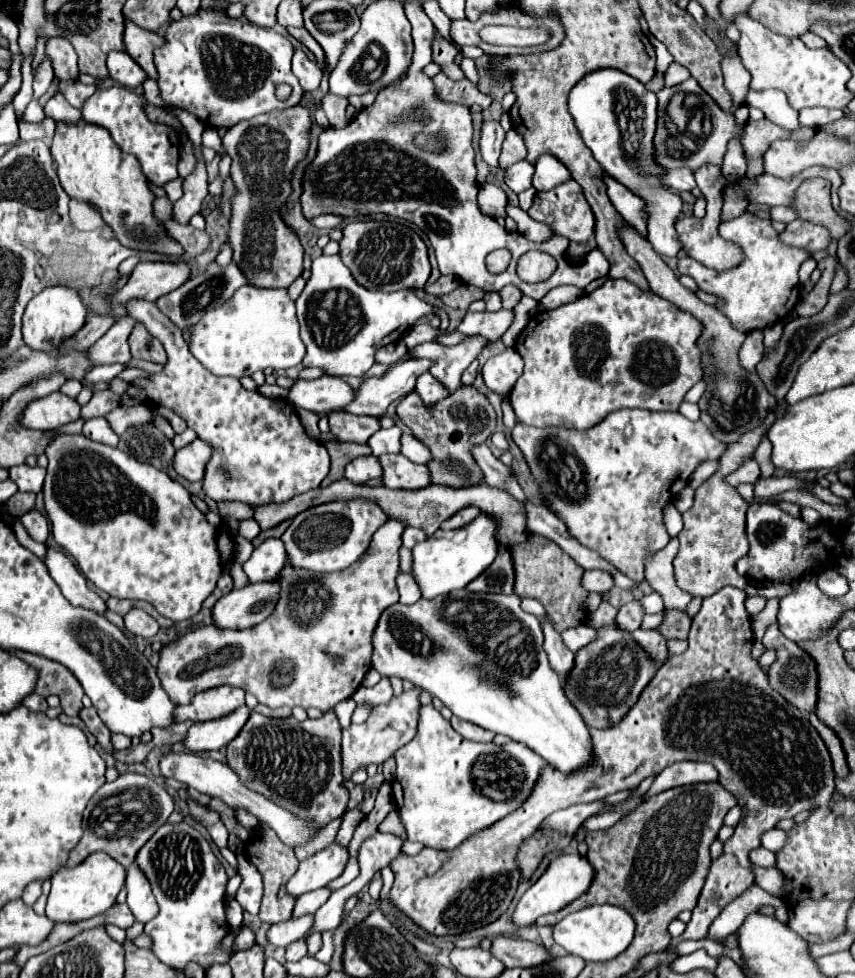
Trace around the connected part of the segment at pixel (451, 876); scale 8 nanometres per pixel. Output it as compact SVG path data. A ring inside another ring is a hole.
M724 587L704 599L698 615L692 619L686 653L670 655L670 659L658 669L652 683L648 683L636 705L630 709L630 713L624 715L622 721L606 729L590 729L592 747L596 749L596 765L588 765L588 769L580 769L580 773L568 775L552 769L552 765L546 765L540 771L536 789L532 789L528 801L524 801L524 805L520 805L516 813L510 813L496 825L474 833L468 841L452 851L434 851L424 847L414 857L400 853L390 863L390 869L394 871L390 903L430 935L460 935L484 927L496 921L510 907L510 901L522 877L516 865L520 845L536 833L536 829L548 815L576 803L590 803L616 791L636 787L648 775L656 775L676 761L708 761L718 769L720 785L724 785L738 799L744 813L742 823L738 823L734 835L724 843L724 853L716 861L712 861L698 905L692 909L692 919L686 927L686 933L672 939L672 945L680 943L682 939L704 939L708 935L712 919L716 919L732 899L742 895L754 883L748 853L760 847L760 835L772 829L780 819L792 819L800 811L810 811L826 805L834 793L834 769L830 753L818 731L810 725L808 715L800 713L800 709L792 707L780 693L776 693L768 685L766 673L758 667L758 661L750 657L754 637L750 615L744 609L744 599L746 593L736 587ZM656 683L670 683L670 691L660 699L656 699Z

